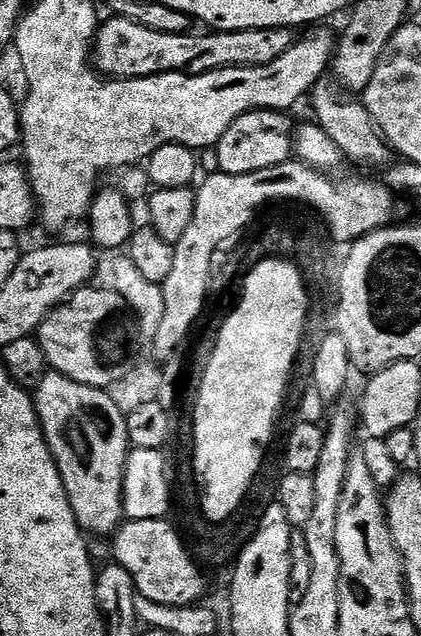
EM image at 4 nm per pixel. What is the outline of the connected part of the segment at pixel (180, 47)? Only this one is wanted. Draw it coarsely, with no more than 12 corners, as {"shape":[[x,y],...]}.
{"shape":[[112,16],[90,62],[112,80],[265,66],[287,26],[171,34]]}

